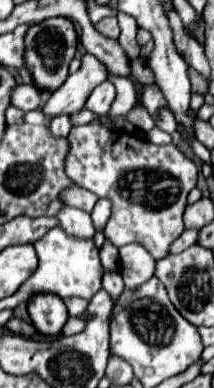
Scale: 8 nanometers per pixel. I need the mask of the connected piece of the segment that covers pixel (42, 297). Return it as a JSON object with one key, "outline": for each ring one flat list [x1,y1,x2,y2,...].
{"outline":[[35,294,27,302,27,312,35,328,45,336,57,336,67,322,67,308,57,294]]}

